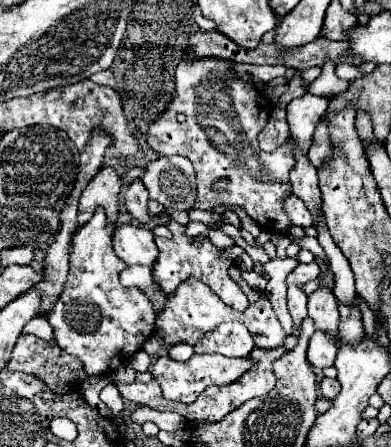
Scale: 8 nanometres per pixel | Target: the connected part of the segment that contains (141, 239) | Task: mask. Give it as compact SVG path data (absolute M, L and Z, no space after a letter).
M132 224L116 226L112 234L114 252L126 264L152 266L158 258L158 248L154 244L154 234L148 228L138 228Z

